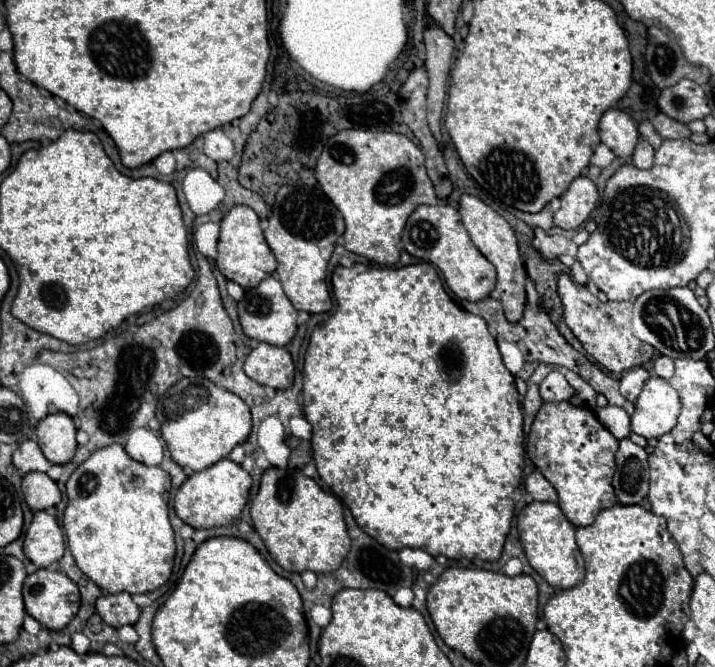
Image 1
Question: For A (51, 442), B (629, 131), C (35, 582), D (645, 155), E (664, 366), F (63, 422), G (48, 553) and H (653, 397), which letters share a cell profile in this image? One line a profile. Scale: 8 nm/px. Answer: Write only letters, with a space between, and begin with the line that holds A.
A F
B
C
D
E
G
H

